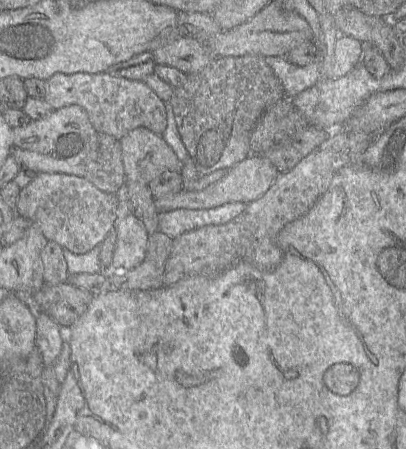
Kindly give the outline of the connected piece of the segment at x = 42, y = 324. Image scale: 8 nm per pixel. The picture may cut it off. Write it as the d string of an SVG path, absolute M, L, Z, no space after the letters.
M35 310L35 320L36 348L42 355L44 367L51 366L60 355L66 340L65 329L67 328L62 328L49 315L40 310Z

